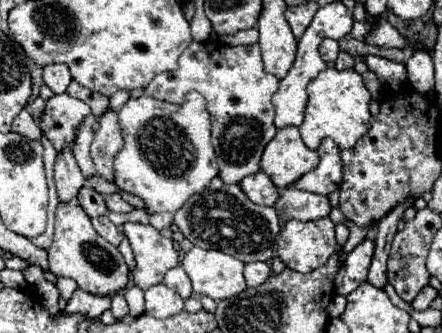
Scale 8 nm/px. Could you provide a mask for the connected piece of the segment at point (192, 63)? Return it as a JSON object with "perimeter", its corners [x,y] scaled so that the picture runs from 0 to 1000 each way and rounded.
{"perimeter":[[[434,123],[407,165],[403,207],[353,225],[344,249],[326,267],[326,285],[407,315],[421,297],[425,273],[448,273],[466,297],[466,327],[475,333],[475,357],[480,357],[480,435],[489,447],[489,489],[498,502],[498,538],[511,550],[543,550],[557,526],[588,514],[593,453],[606,435],[606,423],[624,405],[615,285],[629,273],[629,249],[633,243],[620,225],[597,213],[584,135],[516,141],[516,135],[489,135],[489,123],[475,123],[475,129]]]}

